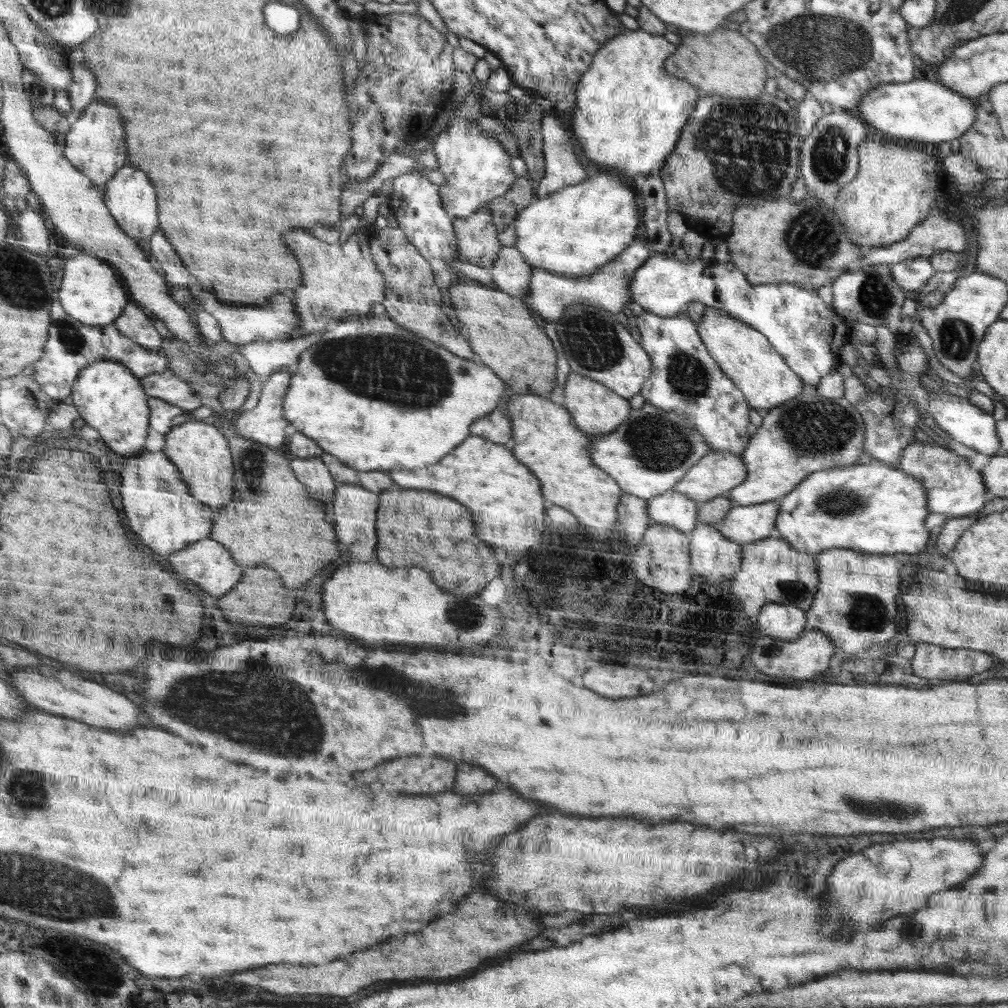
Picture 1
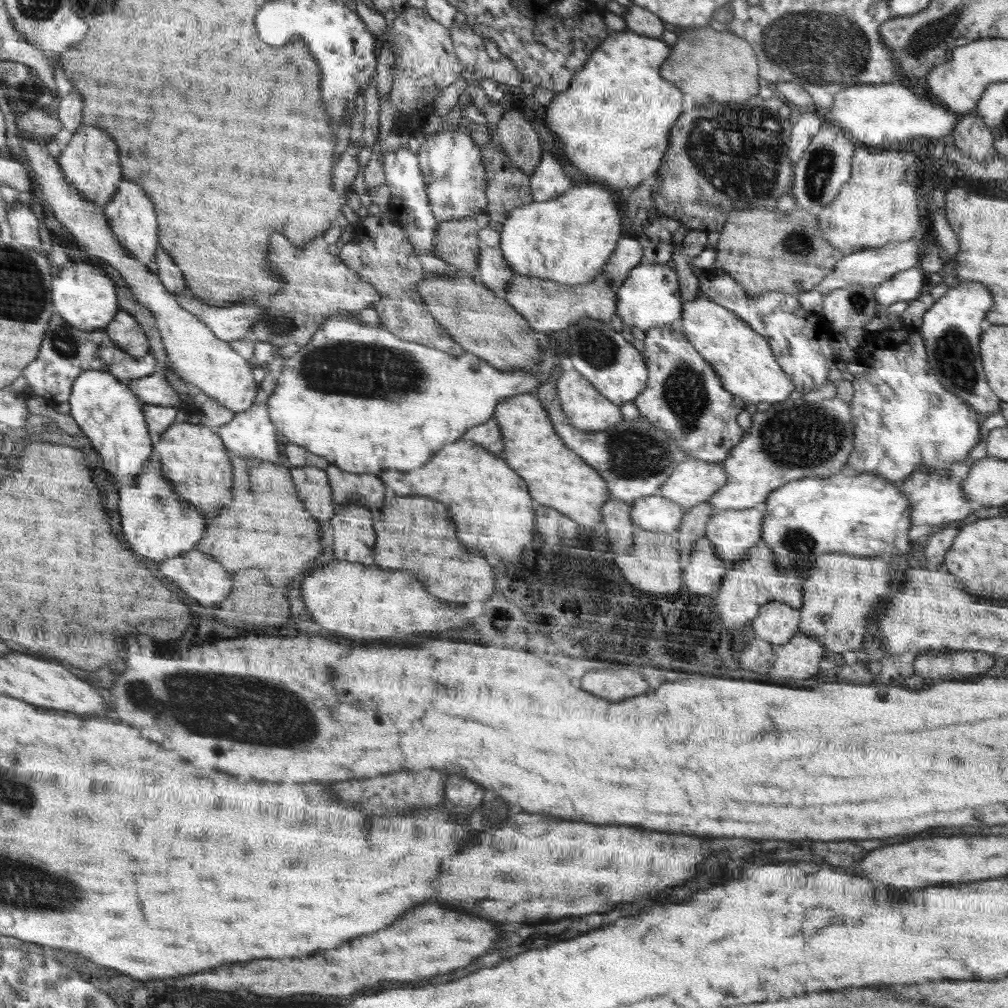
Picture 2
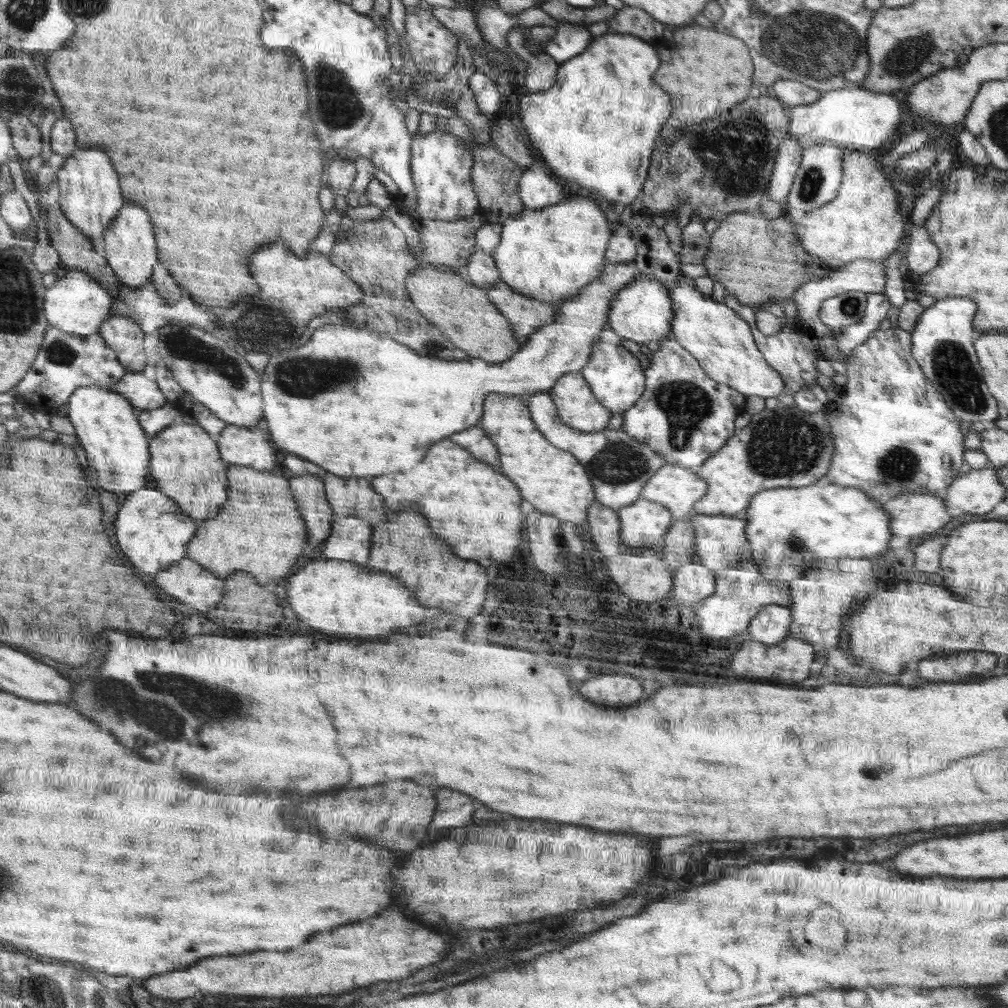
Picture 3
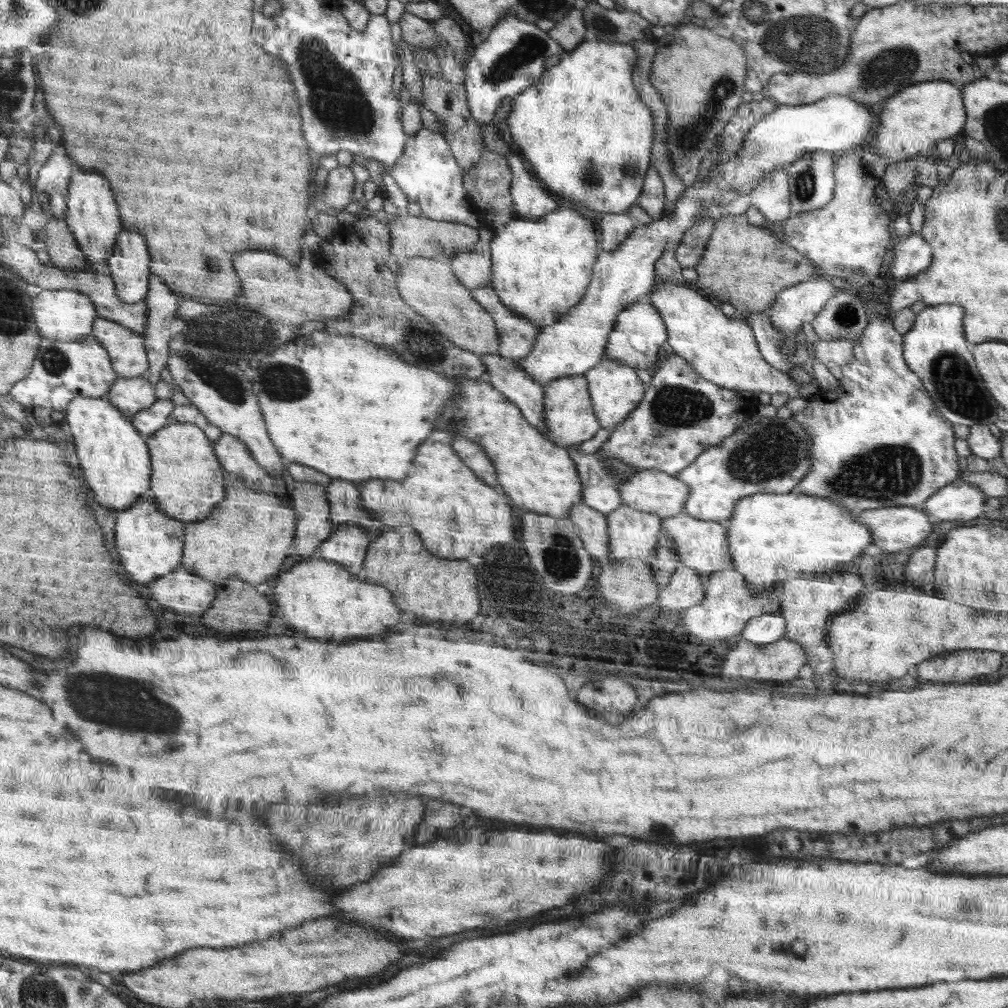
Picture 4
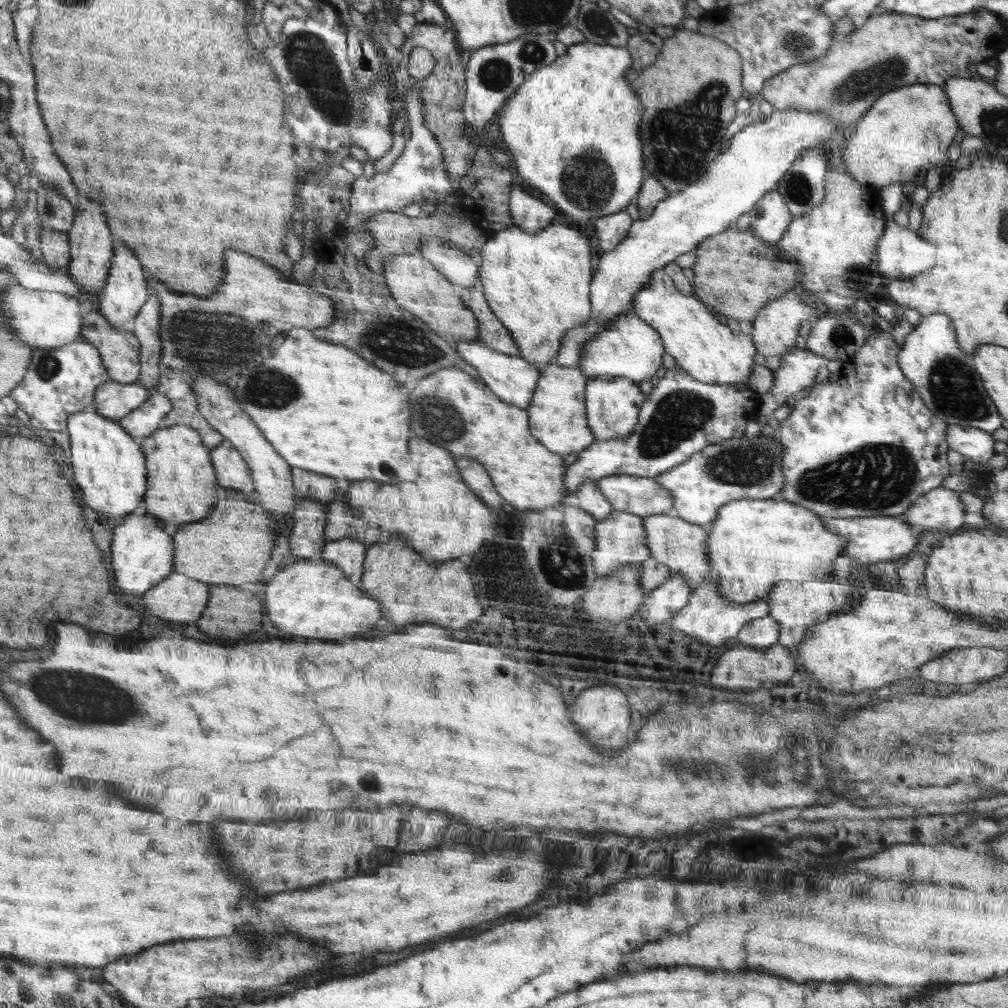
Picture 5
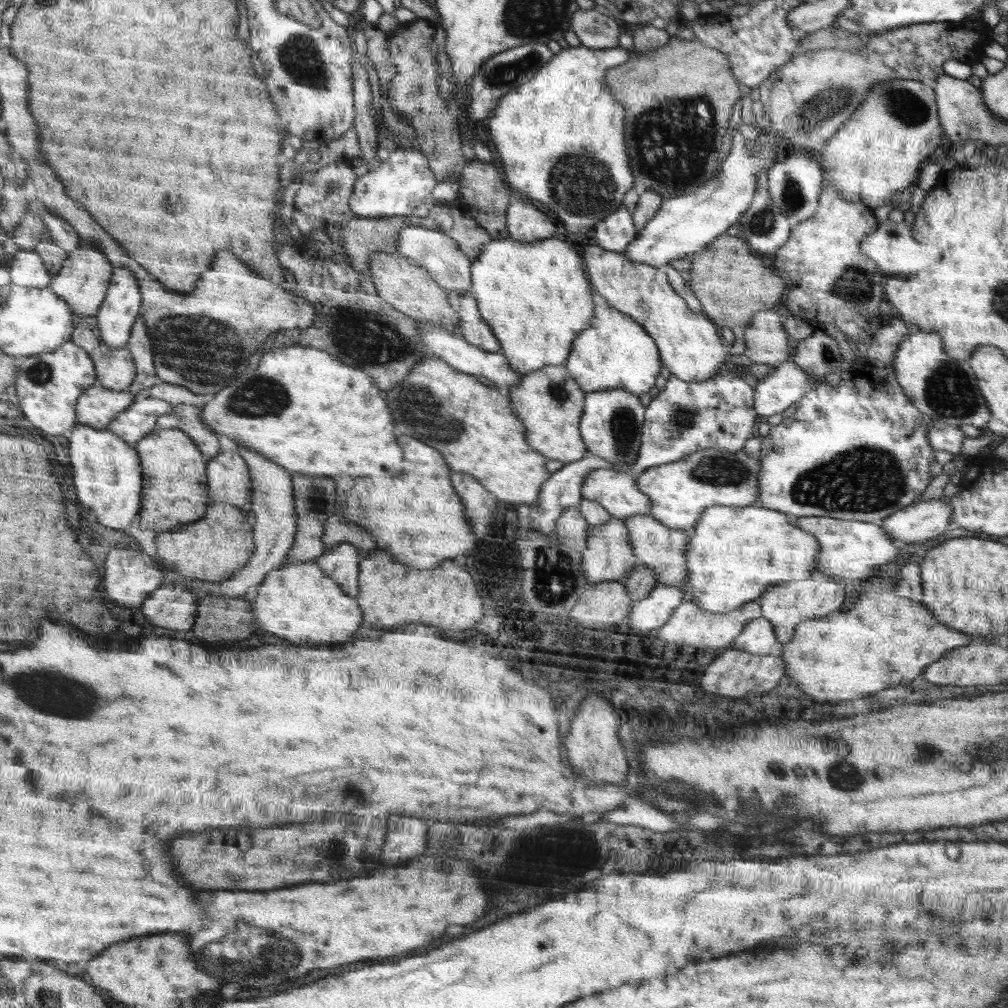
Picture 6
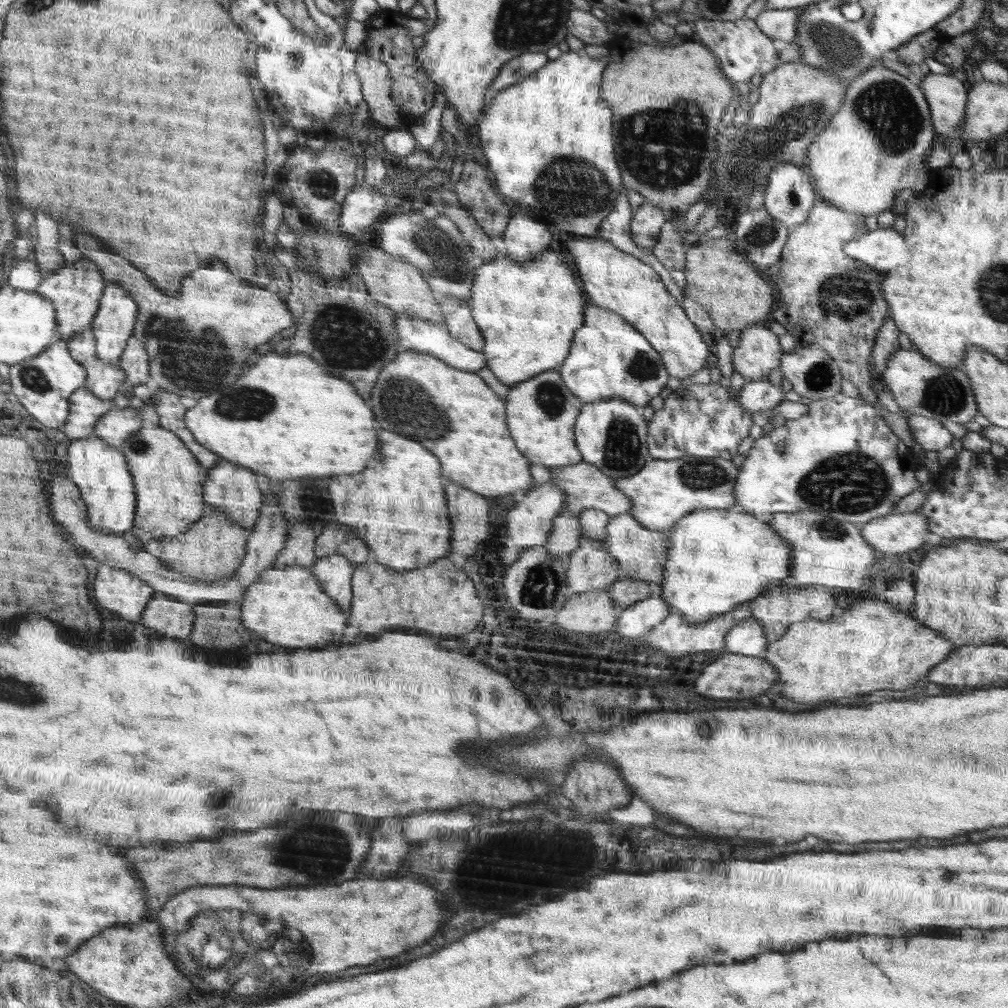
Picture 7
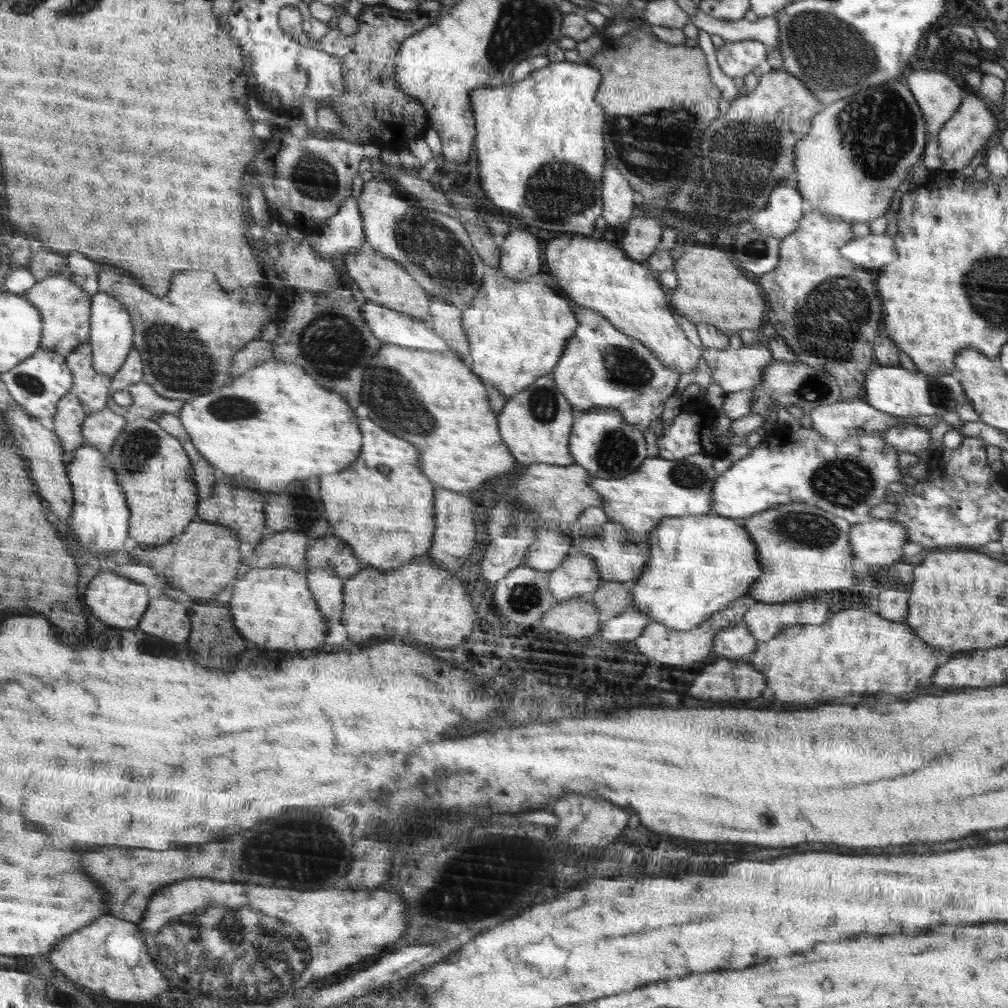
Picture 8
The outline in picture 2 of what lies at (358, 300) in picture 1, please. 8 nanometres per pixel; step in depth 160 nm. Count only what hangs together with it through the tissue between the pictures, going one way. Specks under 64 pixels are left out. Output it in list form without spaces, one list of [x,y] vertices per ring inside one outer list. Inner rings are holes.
[[[274,234],[274,268],[278,268],[278,274],[285,279],[284,290],[271,295],[270,304],[263,307],[265,313],[261,314],[260,321],[241,340],[269,342],[280,348],[289,344],[308,345],[318,328],[314,320],[316,312],[328,316],[328,308],[332,308],[336,317],[358,312],[381,300],[380,291],[342,259],[329,254],[328,246],[322,240],[314,240],[298,248],[282,234]]]

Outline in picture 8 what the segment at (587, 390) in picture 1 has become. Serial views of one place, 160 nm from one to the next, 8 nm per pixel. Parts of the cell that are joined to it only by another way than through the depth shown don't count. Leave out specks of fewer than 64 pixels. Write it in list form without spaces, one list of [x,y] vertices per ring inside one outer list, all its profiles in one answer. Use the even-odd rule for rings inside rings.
[[[551,374],[537,378],[521,393],[507,399],[500,414],[501,438],[507,443],[520,465],[544,463],[570,466],[574,464],[569,442],[577,415],[572,403],[562,395],[562,390]]]

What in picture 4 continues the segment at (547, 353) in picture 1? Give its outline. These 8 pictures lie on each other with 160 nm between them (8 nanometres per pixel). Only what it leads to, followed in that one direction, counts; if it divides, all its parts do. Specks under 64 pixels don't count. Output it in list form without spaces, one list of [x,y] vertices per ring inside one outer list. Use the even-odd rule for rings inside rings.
[[[407,257],[404,268],[397,278],[398,290],[406,303],[418,314],[425,316],[450,342],[474,354],[499,354],[500,333],[496,321],[477,301],[472,290],[453,273],[445,259]]]

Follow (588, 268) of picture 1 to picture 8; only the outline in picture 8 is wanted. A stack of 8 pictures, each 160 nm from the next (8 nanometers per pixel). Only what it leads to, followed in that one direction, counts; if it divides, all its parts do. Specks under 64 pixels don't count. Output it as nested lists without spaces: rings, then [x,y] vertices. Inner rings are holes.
[[[491,267],[485,271],[485,280],[473,301],[464,310],[462,319],[470,342],[468,355],[472,359],[470,365],[473,373],[482,377],[487,385],[497,388],[508,399],[528,388],[537,378],[551,374],[579,323],[570,310],[570,302],[548,288],[540,273],[528,280],[517,280],[505,274],[505,271]]]

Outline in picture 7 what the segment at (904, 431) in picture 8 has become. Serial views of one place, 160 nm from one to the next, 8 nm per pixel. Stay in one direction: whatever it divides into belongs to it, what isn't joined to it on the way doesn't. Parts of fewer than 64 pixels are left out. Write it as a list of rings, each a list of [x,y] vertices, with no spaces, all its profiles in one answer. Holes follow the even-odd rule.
[[[909,413],[907,423],[914,440],[923,450],[939,451],[952,442],[952,433],[942,425],[942,422]]]

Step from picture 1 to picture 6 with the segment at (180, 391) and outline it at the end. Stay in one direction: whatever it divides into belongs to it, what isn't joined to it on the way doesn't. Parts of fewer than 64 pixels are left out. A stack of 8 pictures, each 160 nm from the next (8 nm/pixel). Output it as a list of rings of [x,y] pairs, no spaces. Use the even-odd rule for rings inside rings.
[[[95,384],[86,390],[76,406],[77,424],[89,424],[98,430],[104,429],[135,400],[137,396],[128,390],[112,391]]]

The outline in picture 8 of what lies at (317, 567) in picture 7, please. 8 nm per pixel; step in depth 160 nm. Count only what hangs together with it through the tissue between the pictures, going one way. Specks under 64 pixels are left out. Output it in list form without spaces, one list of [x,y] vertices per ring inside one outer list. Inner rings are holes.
[[[332,567],[314,568],[308,571],[309,574],[309,590],[313,592],[318,604],[322,604],[319,608],[322,612],[326,612],[326,618],[330,618],[330,628],[340,624],[342,618],[342,608],[344,608],[344,598],[342,598],[342,580],[336,575]]]

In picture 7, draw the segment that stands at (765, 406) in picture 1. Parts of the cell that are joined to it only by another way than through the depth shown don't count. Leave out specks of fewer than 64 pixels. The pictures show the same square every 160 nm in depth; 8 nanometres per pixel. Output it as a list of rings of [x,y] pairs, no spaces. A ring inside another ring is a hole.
[[[584,236],[582,240],[568,240],[560,248],[564,253],[570,254],[577,266],[591,304],[614,311],[636,327],[664,359],[666,370],[670,374],[684,380],[696,374],[706,364],[710,346],[706,344],[704,336],[700,336],[696,323],[686,318],[685,310],[666,292],[657,271],[648,266],[648,263],[618,250],[609,240],[595,239],[593,236]]]

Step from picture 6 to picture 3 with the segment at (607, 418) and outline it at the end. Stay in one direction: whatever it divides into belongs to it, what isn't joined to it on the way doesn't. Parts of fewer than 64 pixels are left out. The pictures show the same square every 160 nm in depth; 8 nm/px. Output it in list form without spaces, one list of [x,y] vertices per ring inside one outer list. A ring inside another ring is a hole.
[[[599,339],[593,344],[592,356],[589,364],[580,371],[586,382],[590,382],[590,386],[594,386],[594,393],[598,394],[598,398],[602,398],[602,402],[606,402],[606,406],[610,406],[612,414],[624,413],[631,406],[634,406],[641,399],[644,393],[644,370],[640,366],[640,362],[628,352],[624,350],[622,345],[608,344],[608,342]]]

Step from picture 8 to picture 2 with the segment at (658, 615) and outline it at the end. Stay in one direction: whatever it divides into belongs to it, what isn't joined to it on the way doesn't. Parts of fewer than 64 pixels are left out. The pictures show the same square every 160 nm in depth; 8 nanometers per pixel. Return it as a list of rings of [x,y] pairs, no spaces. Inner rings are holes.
[[[870,472],[864,474],[841,473],[826,478],[805,478],[789,482],[768,496],[762,540],[776,553],[776,565],[806,575],[806,554],[824,556],[826,553],[846,553],[854,556],[878,556],[908,552],[912,546],[908,539],[910,503],[901,493],[899,485]]]

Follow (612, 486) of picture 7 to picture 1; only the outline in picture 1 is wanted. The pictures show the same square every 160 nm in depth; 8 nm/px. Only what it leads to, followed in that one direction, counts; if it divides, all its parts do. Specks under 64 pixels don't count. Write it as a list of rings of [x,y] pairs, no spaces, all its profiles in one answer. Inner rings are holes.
[[[716,450],[703,456],[686,471],[672,490],[685,494],[699,504],[728,494],[748,477],[748,467],[742,454]]]

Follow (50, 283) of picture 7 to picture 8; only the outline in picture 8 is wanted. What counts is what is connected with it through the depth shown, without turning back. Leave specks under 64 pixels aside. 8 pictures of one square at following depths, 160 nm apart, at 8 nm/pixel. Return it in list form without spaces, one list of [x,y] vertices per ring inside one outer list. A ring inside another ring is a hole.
[[[59,273],[36,281],[36,284],[24,295],[41,313],[43,321],[42,350],[53,350],[67,357],[78,346],[89,342],[92,297],[84,287]]]

